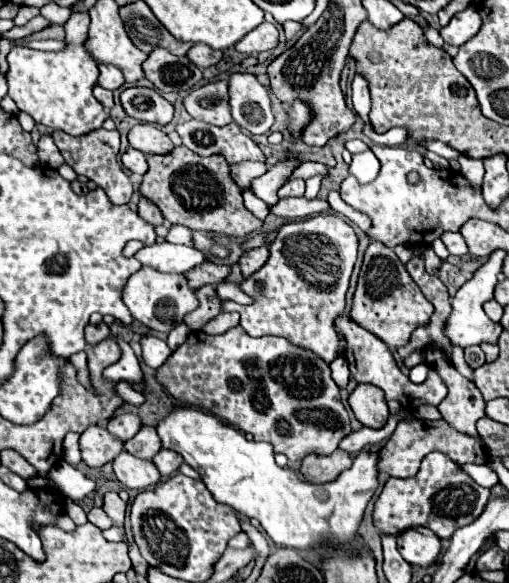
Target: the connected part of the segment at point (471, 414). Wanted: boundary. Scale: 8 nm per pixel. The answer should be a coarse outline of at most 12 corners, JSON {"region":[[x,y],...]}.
{"region":[[438,348],[426,362],[444,378],[438,404],[456,430],[478,436],[486,406],[478,388]]}

